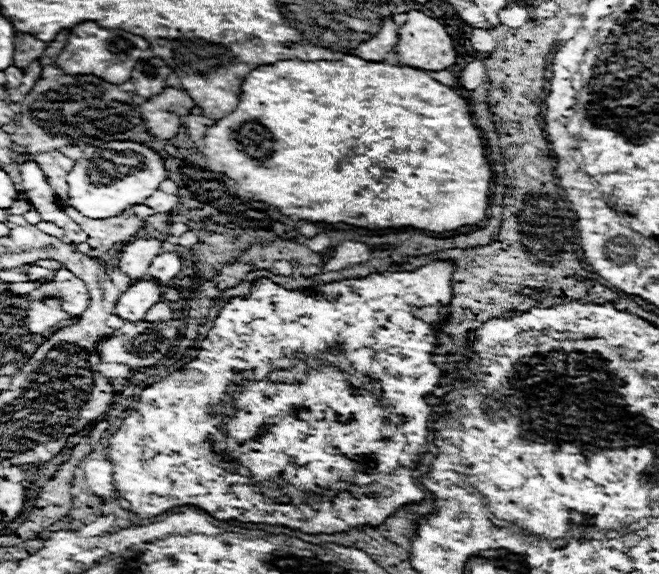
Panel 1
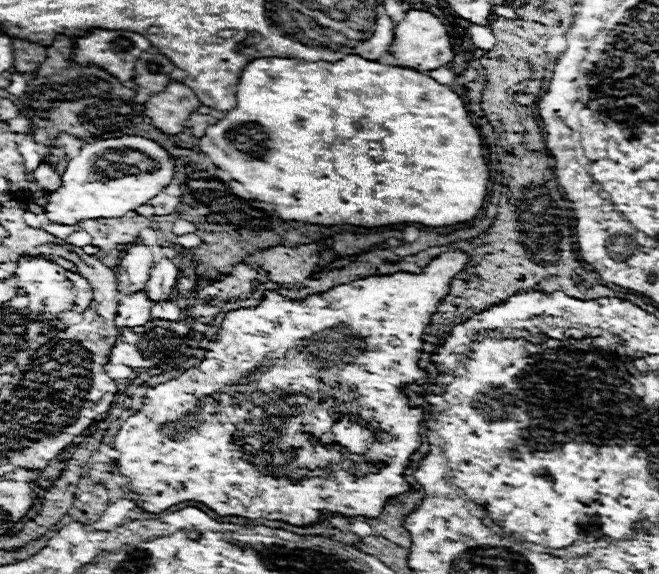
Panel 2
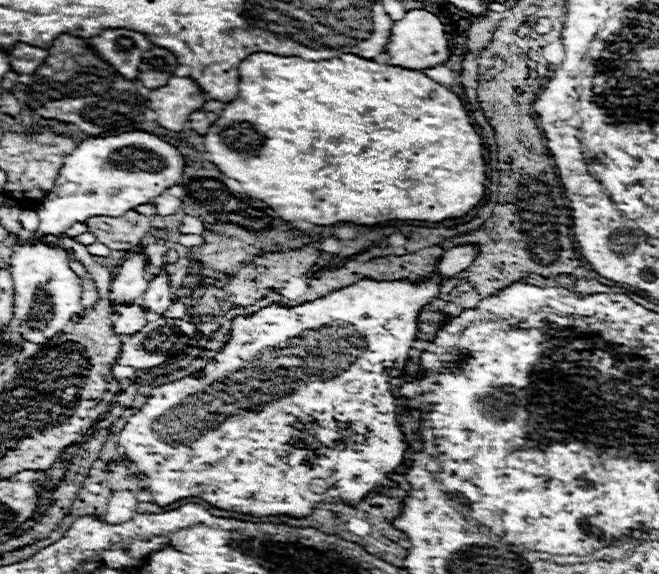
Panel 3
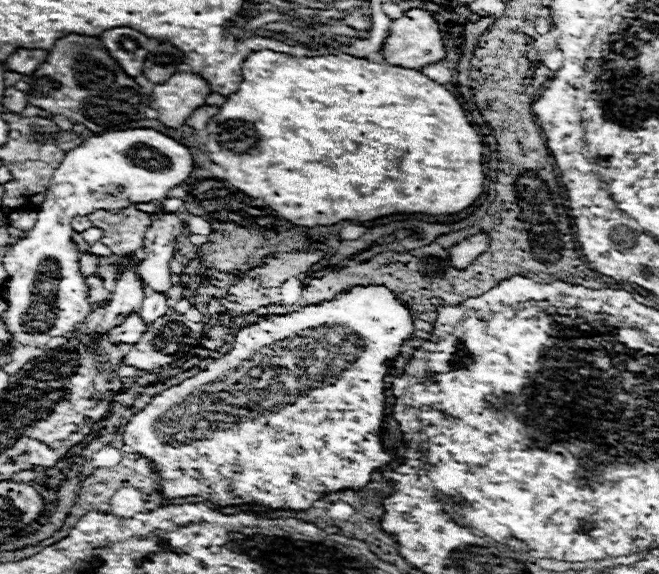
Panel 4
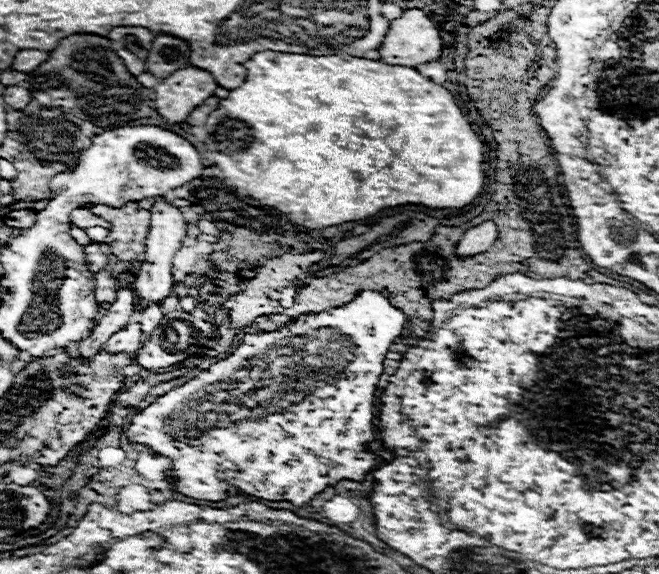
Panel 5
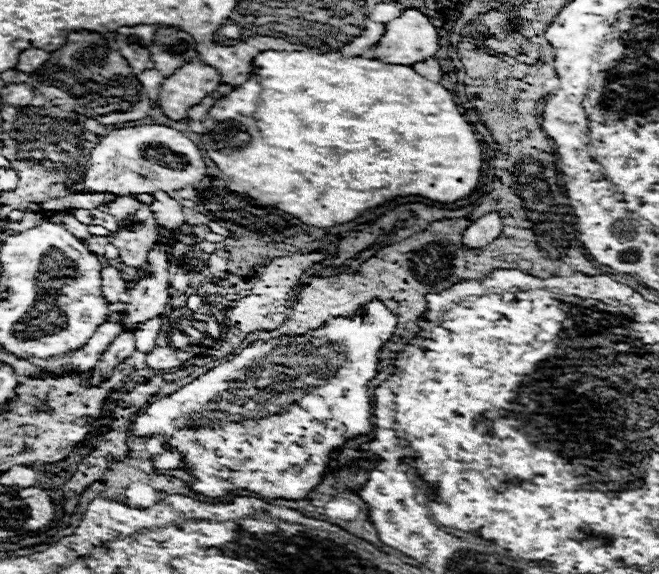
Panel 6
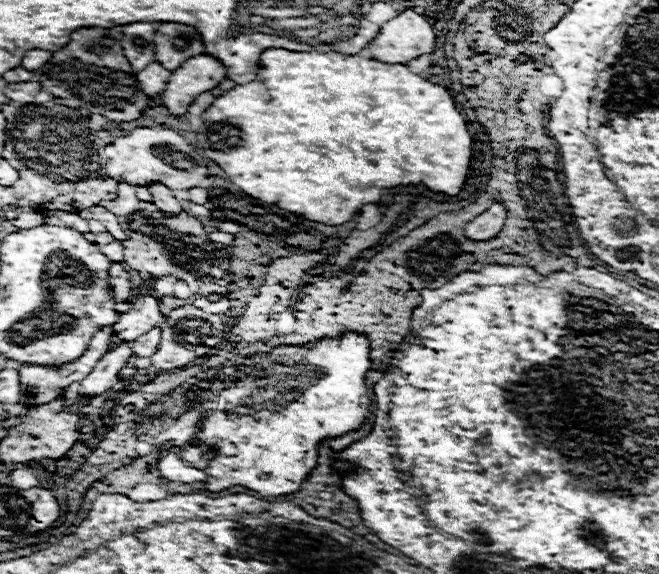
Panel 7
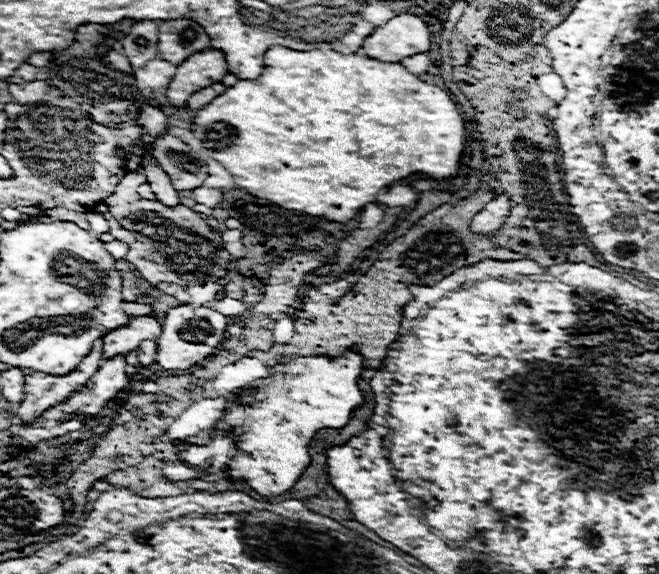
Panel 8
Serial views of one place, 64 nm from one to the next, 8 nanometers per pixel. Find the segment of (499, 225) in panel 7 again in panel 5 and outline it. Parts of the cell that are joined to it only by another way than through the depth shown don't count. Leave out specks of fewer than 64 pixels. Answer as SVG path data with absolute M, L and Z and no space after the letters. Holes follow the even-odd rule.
M494 222L478 224L476 228L468 230L462 236L462 240L458 242L458 246L456 246L458 258L464 260L468 256L476 256L476 254L486 252L492 246L492 242L496 240L496 236L498 236L498 232L496 232L496 224Z

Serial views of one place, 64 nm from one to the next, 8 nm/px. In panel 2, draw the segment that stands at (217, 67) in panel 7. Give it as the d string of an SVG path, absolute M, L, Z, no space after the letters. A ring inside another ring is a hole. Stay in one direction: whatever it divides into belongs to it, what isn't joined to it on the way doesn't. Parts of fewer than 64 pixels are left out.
M170 82L166 90L148 98L144 114L150 116L150 124L156 130L174 136L182 132L184 122L192 112L198 110L198 106L200 102L188 86L180 82Z

